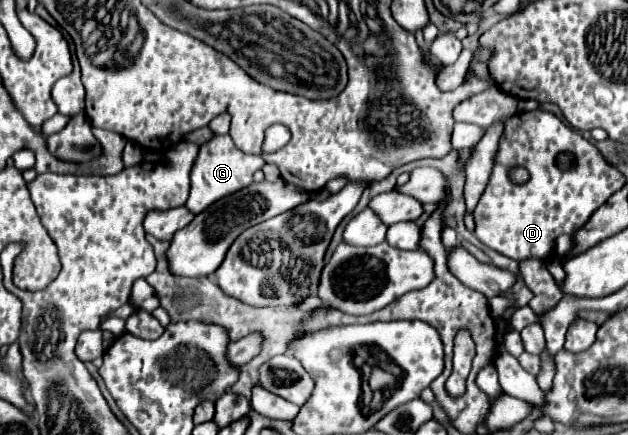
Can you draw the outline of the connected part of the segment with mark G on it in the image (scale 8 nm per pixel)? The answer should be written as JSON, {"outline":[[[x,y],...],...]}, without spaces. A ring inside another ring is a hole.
{"outline":[[[214,136],[208,144],[200,146],[198,158],[192,166],[190,172],[190,196],[186,200],[186,208],[192,210],[194,214],[200,214],[202,210],[206,210],[210,204],[214,204],[216,200],[238,192],[240,188],[248,186],[252,182],[252,174],[256,170],[260,170],[264,166],[264,158],[262,156],[252,156],[246,154],[242,150],[238,150],[232,142],[232,138],[226,136]]]}

